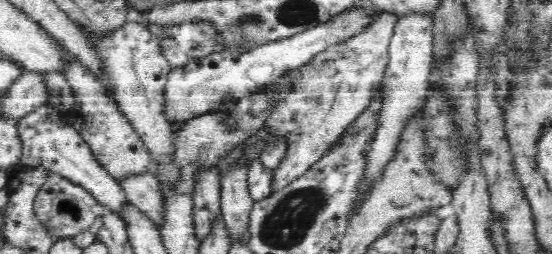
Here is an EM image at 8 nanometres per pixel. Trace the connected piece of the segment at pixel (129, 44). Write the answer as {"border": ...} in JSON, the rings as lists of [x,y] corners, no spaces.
{"border":[[[141,19],[124,21],[120,27],[96,33],[87,27],[81,27],[80,32],[86,38],[88,46],[100,58],[100,70],[104,74],[106,87],[113,96],[120,111],[129,119],[136,133],[148,149],[151,157],[165,162],[171,155],[170,135],[174,130],[173,125],[166,122],[162,114],[164,100],[164,87],[170,66],[166,58],[162,57],[158,47],[158,40],[147,28]]]}

